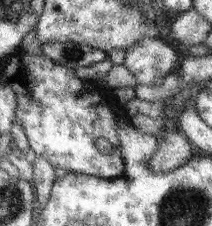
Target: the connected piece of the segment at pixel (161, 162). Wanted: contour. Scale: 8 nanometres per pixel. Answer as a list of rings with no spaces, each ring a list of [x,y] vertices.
[[[165,129],[159,140],[159,149],[150,159],[150,167],[154,171],[173,171],[185,165],[193,156],[193,145],[185,133],[181,135]]]

